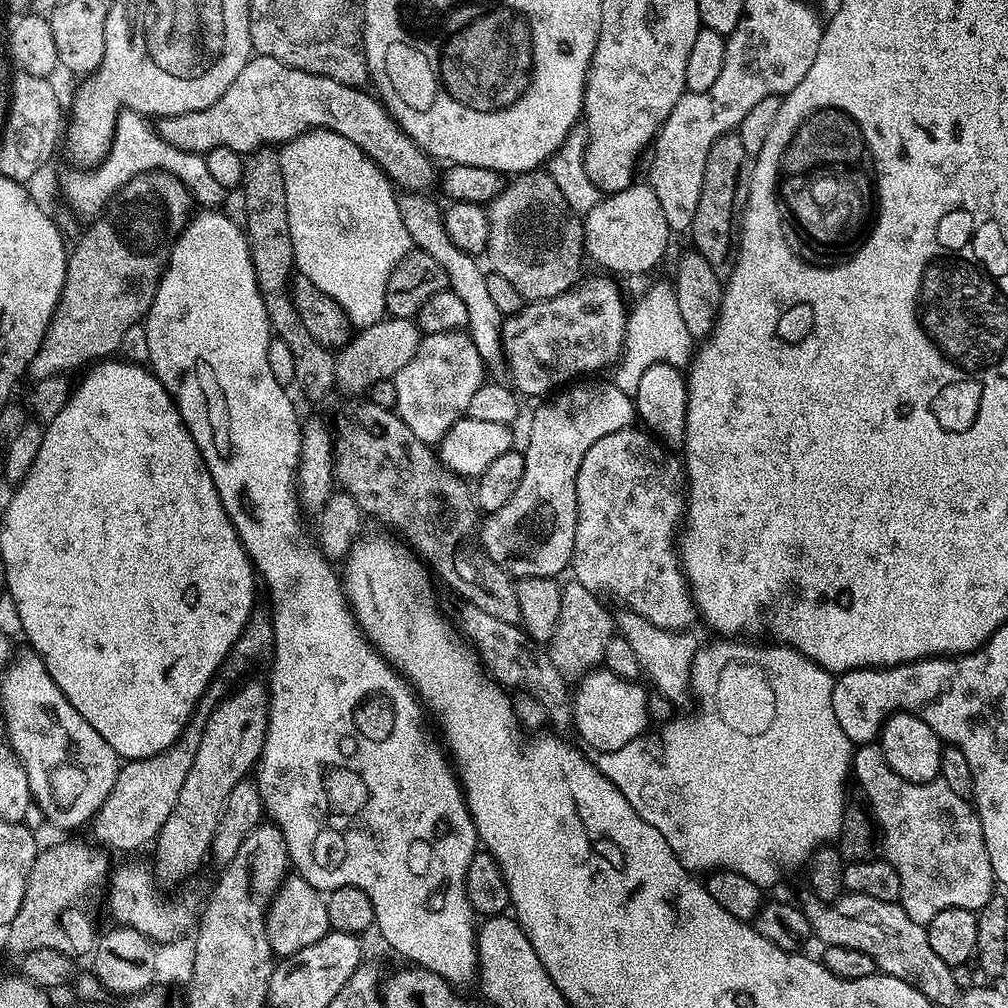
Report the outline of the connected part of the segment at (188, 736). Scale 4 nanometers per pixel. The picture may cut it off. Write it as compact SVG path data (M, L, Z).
M193 715L183 736L166 751L150 758L121 763L114 790L110 790L106 802L102 802L102 806L90 821L93 836L91 839L97 845L113 853L116 851L136 854L139 853L136 852L139 848L144 848L147 844L149 847L155 841L166 818L170 818L170 810L174 810L174 802L178 802L178 794L182 791L182 782L186 782L186 774L190 774L194 754L198 754L198 742L204 722L203 715Z

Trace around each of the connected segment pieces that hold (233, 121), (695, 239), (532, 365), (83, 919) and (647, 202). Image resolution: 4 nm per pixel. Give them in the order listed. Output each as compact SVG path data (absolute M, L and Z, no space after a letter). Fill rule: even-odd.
M253 55L252 59L242 66L238 78L230 82L226 94L214 102L214 106L206 106L201 112L166 116L159 121L160 137L170 146L183 152L197 154L215 153L223 150L228 154L249 154L265 146L283 146L295 136L311 132L313 128L325 128L334 134L342 134L354 146L361 148L365 156L380 167L381 172L392 181L397 189L408 194L424 194L432 183L437 183L438 168L431 156L423 152L410 137L398 126L398 122L384 107L383 103L371 91L364 88L351 88L342 82L334 82L334 78L326 78L322 74L310 74L306 70L294 70L294 66L286 66L278 62L278 58L266 58Z
M730 131L712 143L710 154L706 154L705 180L702 182L697 210L694 211L690 236L691 247L714 266L721 266L733 259L740 235L740 220L744 217L748 197L749 175L750 153L746 146L742 146L739 131Z
M600 275L602 276L596 276L593 280L581 279L575 288L554 298L525 303L521 312L505 319L502 330L504 364L512 375L511 387L521 397L547 397L577 378L603 373L600 372L603 368L611 369L620 360L629 313L626 307L624 308L624 296L620 293L619 286L614 281L607 280L607 278L612 279L607 275Z
M64 840L61 844L52 844L48 849L37 851L36 861L30 870L30 878L26 882L26 894L22 894L22 906L18 906L18 914L7 925L6 946L18 958L39 948L58 950L73 958L86 957L95 949L98 939L96 924L92 916L84 908L76 908L91 892L105 887L110 875L108 868L109 853L95 843L83 844L80 840Z
M640 183L605 195L584 214L585 255L609 273L636 276L650 271L663 258L672 238L656 192L647 183Z

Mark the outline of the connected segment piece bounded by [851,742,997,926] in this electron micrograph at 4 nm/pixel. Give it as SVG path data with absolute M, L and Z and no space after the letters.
M879 743L861 744L852 753L851 775L860 783L863 799L867 800L876 822L882 833L882 852L889 864L894 866L900 883L901 908L910 914L913 922L928 925L934 914L942 914L942 910L961 908L971 912L979 912L990 902L997 887L996 875L990 866L990 854L986 854L984 835L980 825L980 817L976 809L965 797L954 794L950 786L937 778L919 784L906 782L906 778L898 778L890 766L886 766L886 758L882 754Z

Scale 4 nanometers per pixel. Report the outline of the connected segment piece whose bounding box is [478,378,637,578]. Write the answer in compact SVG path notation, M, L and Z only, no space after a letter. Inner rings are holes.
M588 378L583 382L573 383L557 391L551 398L537 403L540 405L537 406L536 413L528 424L528 445L523 445L522 448L524 453L522 482L518 482L518 490L510 494L510 502L506 502L502 510L487 513L483 517L478 529L480 545L486 550L488 557L500 568L508 571L509 576L513 578L525 576L556 578L561 575L559 572L563 568L565 571L571 565L574 534L578 522L576 493L578 466L582 466L586 450L590 450L590 446L594 446L598 438L606 438L606 434L614 434L627 428L637 419L633 397L624 394L611 379L600 379L604 378Z

